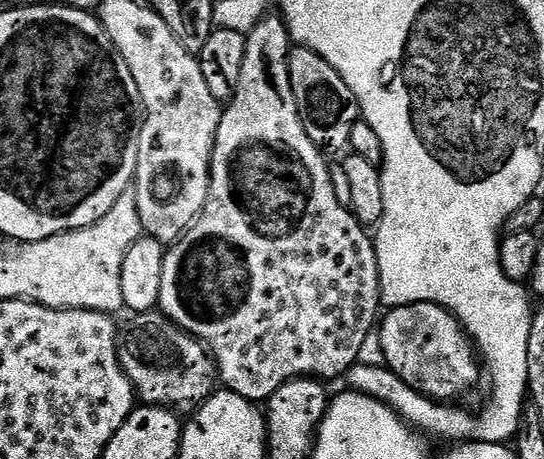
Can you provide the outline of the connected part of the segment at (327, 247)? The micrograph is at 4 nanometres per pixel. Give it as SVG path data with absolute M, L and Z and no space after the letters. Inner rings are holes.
M262 17L261 23L250 30L245 43L247 56L243 56L243 72L239 76L239 84L232 98L222 109L219 128L213 146L213 159L209 173L209 199L197 221L185 231L177 242L172 243L165 251L163 260L163 288L159 303L160 313L179 324L188 334L193 334L213 356L217 364L217 377L224 389L243 396L248 402L258 404L268 403L269 397L283 384L296 378L311 378L318 380L339 379L345 376L349 369L358 363L359 352L363 340L375 330L379 322L381 304L381 277L377 263L377 248L370 231L362 226L352 210L339 204L332 188L329 175L330 163L326 155L307 136L303 124L299 120L299 108L295 104L295 96L291 92L291 76L289 75L289 51L291 39L289 30L280 17Z

